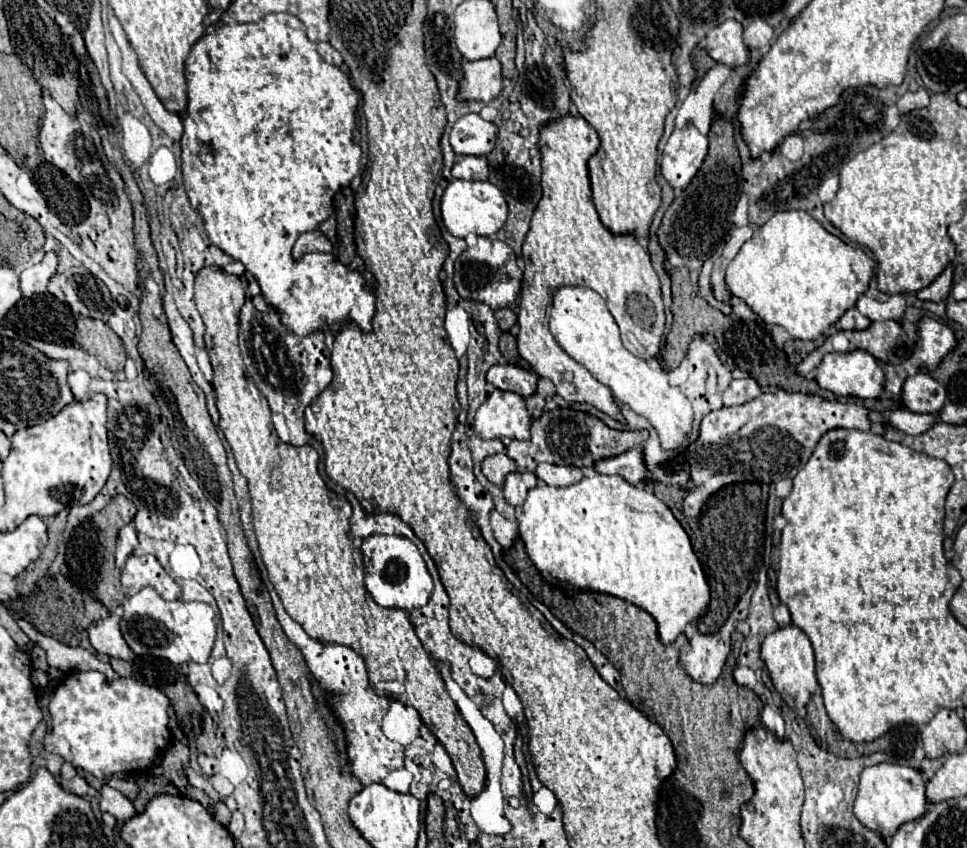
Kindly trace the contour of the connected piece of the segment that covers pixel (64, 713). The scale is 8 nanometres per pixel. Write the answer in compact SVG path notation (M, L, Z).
M96 670L69 672L63 681L50 700L52 732L44 738L44 750L60 754L74 768L108 780L116 772L148 768L156 754L170 744L167 712L170 700L158 688L134 678L110 682Z

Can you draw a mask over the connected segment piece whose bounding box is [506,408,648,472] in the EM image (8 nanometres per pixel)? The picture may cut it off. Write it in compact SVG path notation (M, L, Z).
M556 408L544 412L532 422L530 432L532 438L528 442L512 440L506 448L506 454L518 464L518 472L534 472L540 462L594 468L598 460L618 456L630 448L642 446L648 440L648 430L612 430L596 416L572 408Z

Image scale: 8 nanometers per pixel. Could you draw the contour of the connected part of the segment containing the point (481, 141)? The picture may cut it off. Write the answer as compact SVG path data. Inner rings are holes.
M478 114L462 116L450 132L450 146L454 154L486 156L494 148L498 128L492 122L482 120Z

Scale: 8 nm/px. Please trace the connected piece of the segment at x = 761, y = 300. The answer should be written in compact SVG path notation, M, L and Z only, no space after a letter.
M808 210L794 212L778 212L764 226L760 226L750 240L744 242L740 252L728 264L725 282L732 293L730 305L743 319L743 302L754 314L758 314L766 324L782 326L792 338L798 340L814 340L820 334L826 334L838 318L856 306L856 300L866 292L875 272L876 256L870 248L850 242L842 232L830 234L822 228L822 224Z

